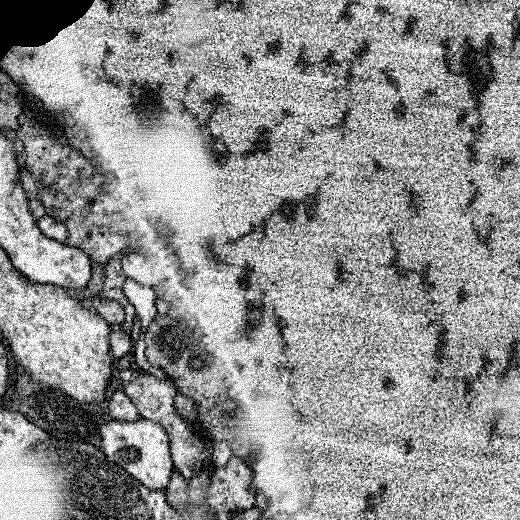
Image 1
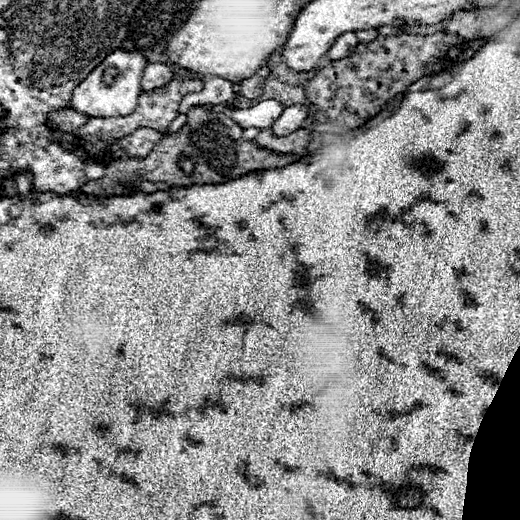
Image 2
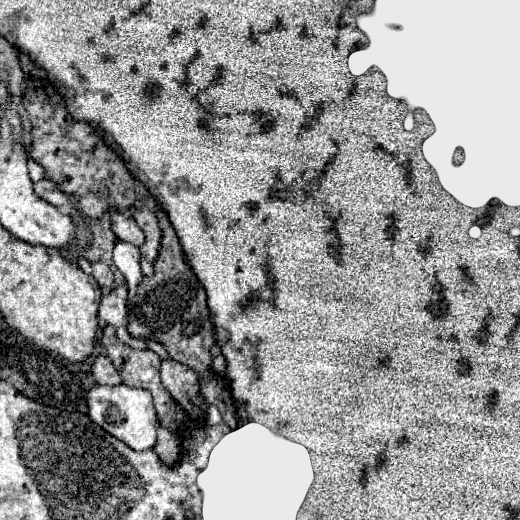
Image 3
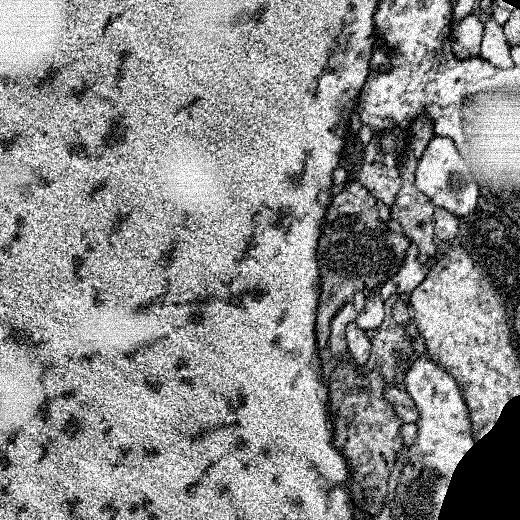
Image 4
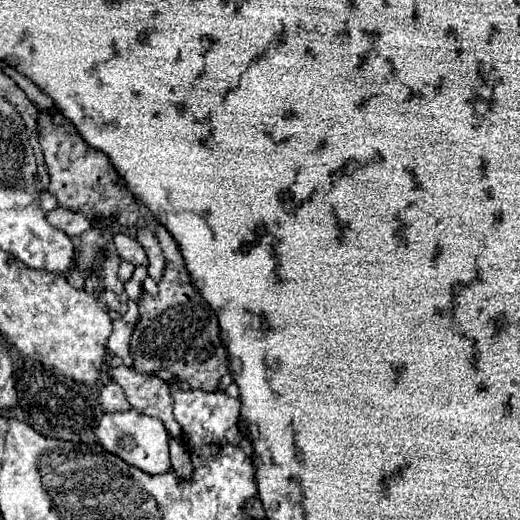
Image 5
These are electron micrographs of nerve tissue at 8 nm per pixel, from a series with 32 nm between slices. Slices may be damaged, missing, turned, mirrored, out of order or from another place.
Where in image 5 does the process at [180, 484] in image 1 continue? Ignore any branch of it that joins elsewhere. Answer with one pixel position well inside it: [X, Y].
[180, 455]

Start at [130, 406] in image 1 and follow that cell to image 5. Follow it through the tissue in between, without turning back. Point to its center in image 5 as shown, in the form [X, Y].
[112, 398]

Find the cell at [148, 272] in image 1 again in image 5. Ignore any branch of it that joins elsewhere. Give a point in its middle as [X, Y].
[128, 249]

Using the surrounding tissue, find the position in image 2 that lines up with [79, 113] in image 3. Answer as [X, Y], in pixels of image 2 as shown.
[417, 89]

